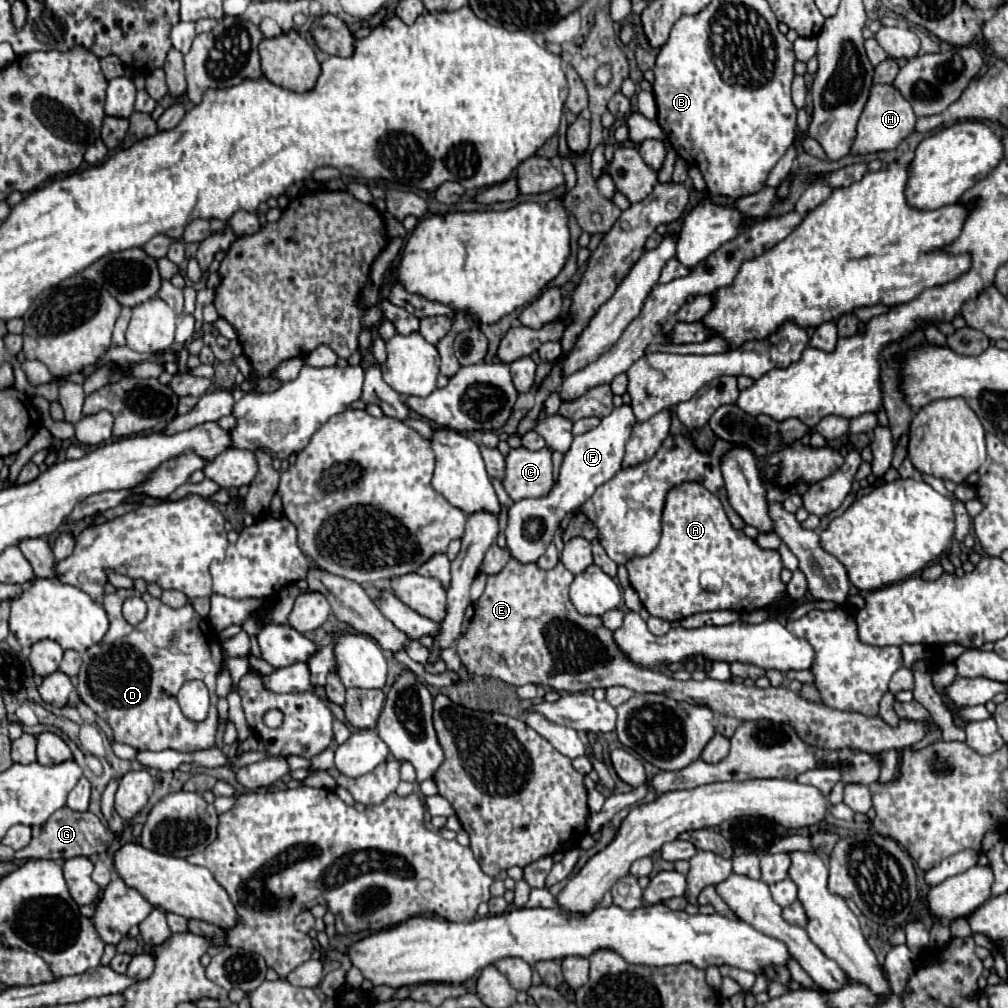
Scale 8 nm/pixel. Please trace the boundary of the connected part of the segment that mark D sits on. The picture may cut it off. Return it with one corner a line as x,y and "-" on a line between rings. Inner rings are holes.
117,590
115,594
103,596
103,608
109,616
109,630
99,644
91,646
83,654
83,666
79,672
79,684
77,692
79,698
99,716
103,718
115,734
115,742
129,744
137,750
179,750
179,752
191,752
191,750
205,750
215,746
215,730
217,730
217,694
215,694
215,678
219,670
223,668
223,650
221,642
217,640
213,628
193,610
191,604
185,604
183,608
171,608
163,604
159,598
153,598
151,594
141,594
141,598
147,604
147,616
137,626
127,624
127,620
121,614
121,606
125,598
135,596
135,590
-
187,680
203,680
209,688
211,696
211,710
205,722
191,722
183,716
177,704
177,692

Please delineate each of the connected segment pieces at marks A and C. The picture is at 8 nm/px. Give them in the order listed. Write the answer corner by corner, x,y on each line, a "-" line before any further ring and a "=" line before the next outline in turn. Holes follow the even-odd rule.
681,482
667,492
665,506
663,506
663,534
659,546
643,558
631,558
625,568
629,572
629,582
637,590
643,606
651,616
659,616
667,622
679,622
687,616
699,612
713,612
713,610
733,610
733,612
753,612
761,608
773,608
777,612
785,612
791,608
793,600
787,596
787,586
781,582
781,556
777,550
769,552
759,548
755,540
747,538
743,530
731,526
719,498
711,494
697,482
-
705,570
713,570
721,576
723,586
717,592
705,590
699,582
699,576
=
527,448
511,450
505,458
507,472
503,486
507,494
517,502
521,498
541,498
553,488
553,462
551,450
543,448
531,452

